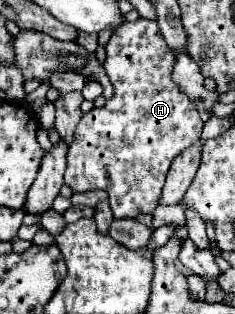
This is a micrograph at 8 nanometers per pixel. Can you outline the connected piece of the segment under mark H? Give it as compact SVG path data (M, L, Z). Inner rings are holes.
M145 18L123 22L123 26L119 26L119 30L115 30L115 34L111 36L105 50L107 60L103 68L113 84L115 94L111 100L105 102L103 108L93 108L81 118L67 152L65 184L73 192L103 188L109 194L109 204L115 218L135 218L139 214L151 214L157 208L157 200L165 184L171 160L199 140L203 122L195 106L191 106L191 100L179 90L179 84L171 82L177 56L173 48L163 42L157 22Z

